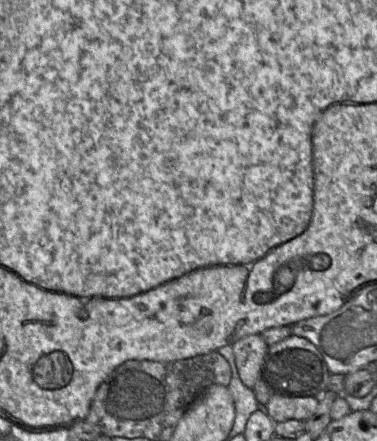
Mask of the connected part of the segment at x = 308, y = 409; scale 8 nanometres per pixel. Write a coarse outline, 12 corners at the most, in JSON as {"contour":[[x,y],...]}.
{"contour":[[275,395],[261,408],[275,423],[306,421],[319,396]]}

